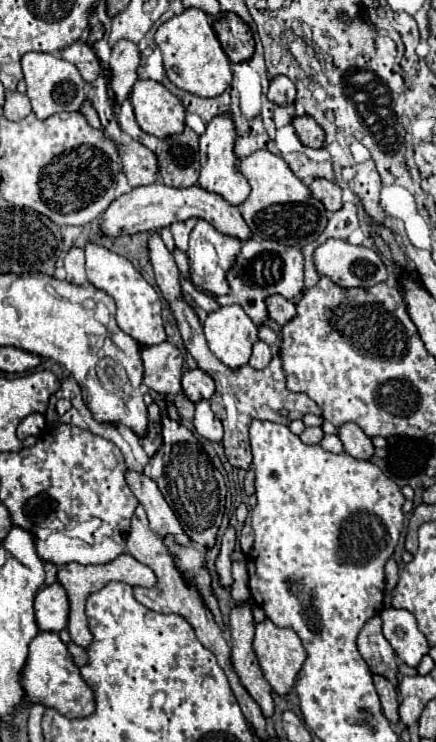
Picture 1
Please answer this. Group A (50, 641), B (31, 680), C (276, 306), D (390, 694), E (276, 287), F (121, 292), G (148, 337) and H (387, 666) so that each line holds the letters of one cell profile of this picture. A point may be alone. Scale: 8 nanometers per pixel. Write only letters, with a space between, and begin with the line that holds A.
A B
C
D
E
F G
H

